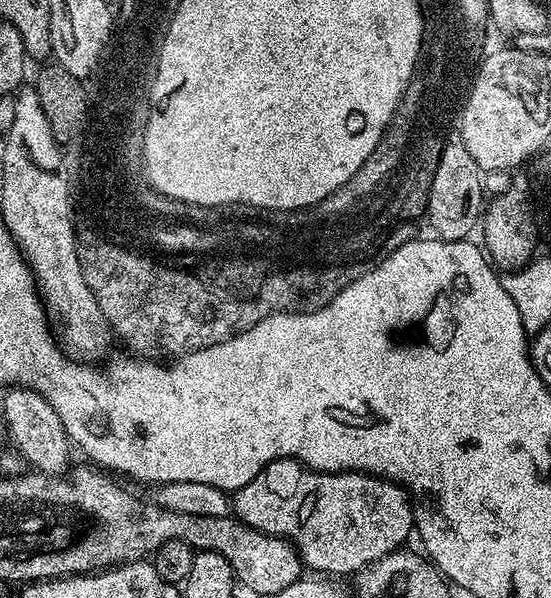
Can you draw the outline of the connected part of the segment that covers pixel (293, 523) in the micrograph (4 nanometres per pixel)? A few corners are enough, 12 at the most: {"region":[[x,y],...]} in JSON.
{"region":[[269,462],[233,494],[250,528],[332,577],[402,549],[410,495]]}

